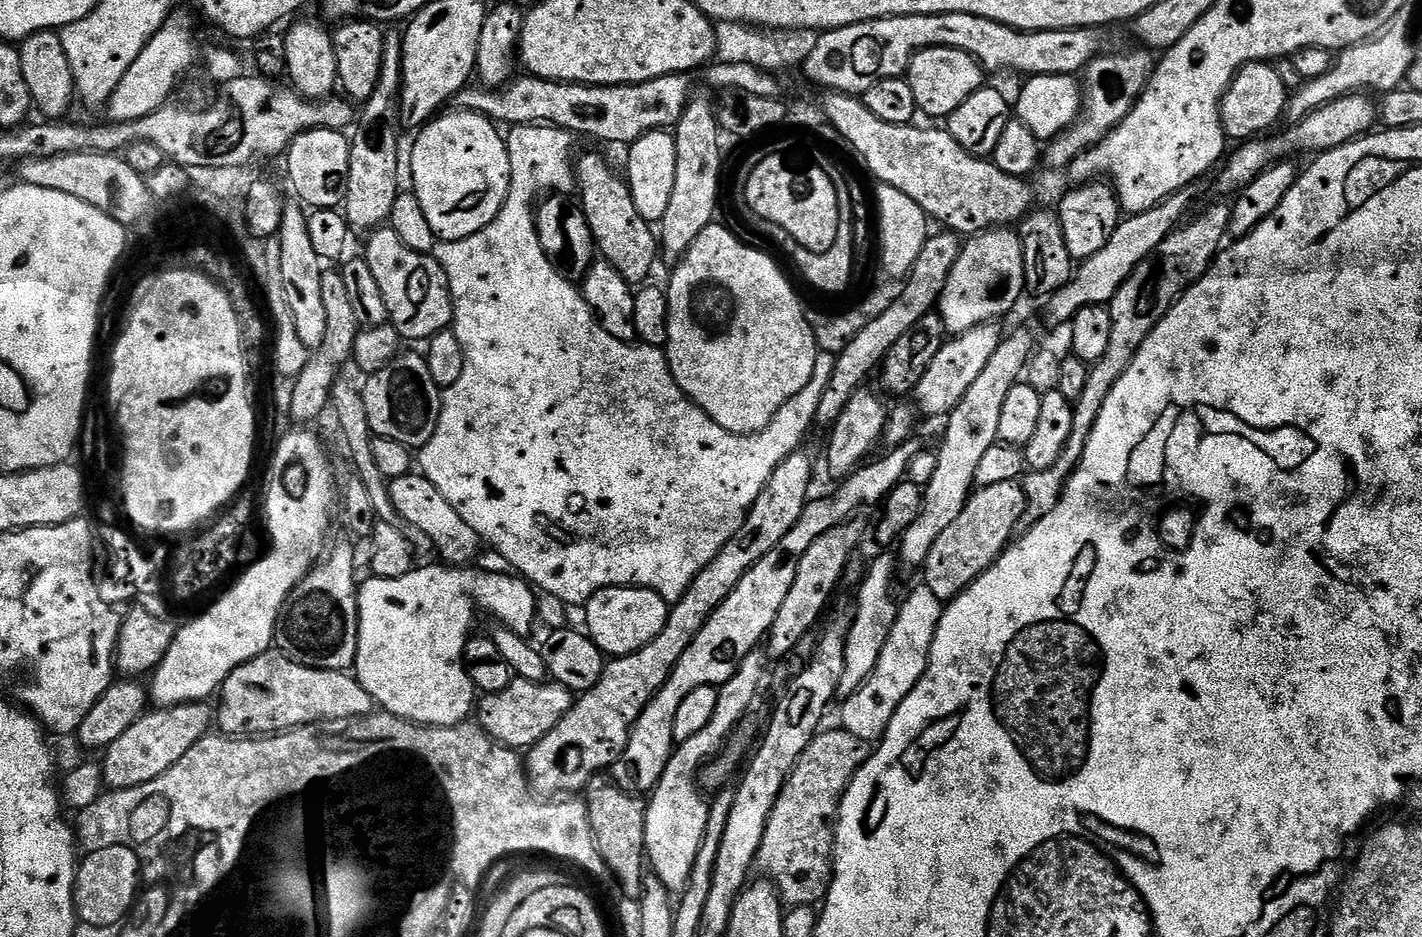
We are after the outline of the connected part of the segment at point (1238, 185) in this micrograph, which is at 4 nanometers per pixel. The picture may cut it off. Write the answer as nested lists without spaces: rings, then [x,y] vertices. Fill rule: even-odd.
[[[1367,95],[1343,96],[1310,114],[1306,114],[1302,119],[1288,126],[1292,128],[1286,129],[1285,132],[1277,131],[1275,134],[1268,134],[1263,138],[1253,138],[1233,147],[1236,149],[1233,150],[1232,157],[1230,157],[1230,152],[1227,159],[1223,161],[1224,169],[1221,170],[1220,177],[1216,180],[1217,190],[1232,192],[1231,194],[1239,193],[1241,188],[1254,182],[1254,178],[1258,178],[1258,174],[1262,174],[1271,164],[1279,164],[1282,160],[1295,157],[1295,152],[1312,152],[1311,154],[1329,152],[1338,146],[1348,144],[1352,140],[1371,133],[1378,120],[1378,108],[1373,101],[1371,104],[1364,96]]]

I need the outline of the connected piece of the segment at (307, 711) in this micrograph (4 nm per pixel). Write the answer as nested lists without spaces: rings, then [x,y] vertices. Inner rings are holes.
[[[279,650],[262,653],[237,668],[224,679],[218,693],[220,708],[215,709],[214,720],[219,731],[225,736],[237,738],[259,738],[269,734],[279,734],[289,730],[315,725],[315,720],[356,720],[368,716],[374,709],[374,701],[369,692],[356,681],[355,675],[334,669],[314,669],[300,665]]]

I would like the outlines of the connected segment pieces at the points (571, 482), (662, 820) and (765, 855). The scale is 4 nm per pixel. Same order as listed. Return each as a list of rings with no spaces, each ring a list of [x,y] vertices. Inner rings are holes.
[[[535,123],[509,127],[506,143],[510,154],[512,181],[502,210],[494,218],[494,222],[478,230],[478,234],[465,240],[445,240],[437,243],[434,249],[436,261],[443,266],[448,279],[448,289],[452,295],[451,327],[458,342],[462,342],[464,365],[462,378],[458,378],[454,386],[443,389],[438,426],[430,442],[419,449],[418,468],[427,480],[438,486],[438,494],[442,494],[442,498],[446,498],[446,502],[450,502],[450,506],[458,510],[462,522],[474,529],[481,541],[487,547],[489,544],[509,564],[509,569],[515,570],[541,593],[549,592],[554,599],[561,600],[564,604],[584,606],[593,594],[603,588],[635,586],[654,590],[671,606],[680,601],[690,582],[694,582],[696,575],[719,554],[722,546],[726,546],[726,542],[730,542],[730,538],[738,534],[752,504],[758,494],[762,494],[770,474],[790,453],[801,447],[800,439],[814,428],[818,402],[822,402],[822,390],[826,390],[832,365],[827,355],[817,355],[810,382],[806,382],[806,386],[802,386],[802,390],[798,390],[798,394],[794,394],[794,398],[790,398],[790,402],[786,402],[786,406],[782,406],[782,410],[774,414],[772,421],[761,432],[739,436],[722,430],[722,426],[718,426],[685,396],[668,369],[668,357],[664,348],[619,340],[606,334],[606,330],[598,323],[596,315],[585,302],[581,289],[574,286],[573,281],[562,278],[558,270],[554,270],[536,233],[534,205],[538,197],[541,194],[568,194],[573,191],[572,141],[572,133],[552,124]]]
[[[756,650],[749,652],[747,658],[736,667],[736,673],[725,684],[719,685],[714,702],[714,712],[710,714],[710,720],[706,722],[706,726],[702,726],[702,730],[698,730],[698,734],[694,734],[694,738],[681,740],[673,747],[670,762],[666,766],[666,770],[662,770],[662,778],[647,797],[644,810],[646,864],[651,875],[657,876],[661,880],[662,886],[668,888],[672,894],[683,892],[684,887],[688,885],[690,870],[694,870],[694,858],[698,858],[698,846],[702,846],[702,838],[706,830],[709,801],[706,796],[704,800],[703,794],[705,795],[705,793],[698,783],[700,771],[724,748],[729,737],[741,727],[739,724],[740,719],[744,716],[744,711],[756,700],[756,691],[759,690],[760,679],[764,676],[764,662],[758,653],[759,651]]]
[[[833,726],[829,732],[817,732],[810,746],[802,750],[802,758],[798,758],[774,802],[754,863],[776,885],[785,905],[816,906],[828,895],[832,884],[832,843],[836,837],[840,800],[856,771],[873,751],[869,741],[854,738],[854,734],[839,726]]]

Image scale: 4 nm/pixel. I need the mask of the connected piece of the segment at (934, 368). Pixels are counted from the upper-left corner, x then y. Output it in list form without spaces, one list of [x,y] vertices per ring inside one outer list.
[[[996,322],[979,324],[941,343],[938,354],[934,354],[930,366],[926,366],[926,374],[922,374],[914,393],[917,404],[915,407],[921,417],[944,418],[956,409],[958,402],[966,394],[966,390],[974,384],[974,378],[978,378],[978,374],[986,368],[986,362],[990,360],[994,350],[999,346],[1002,331],[1000,332],[998,325],[999,323]]]

